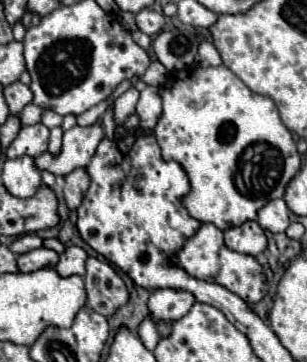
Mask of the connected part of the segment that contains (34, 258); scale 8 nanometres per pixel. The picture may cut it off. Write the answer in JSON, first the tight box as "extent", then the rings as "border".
{"extent":[16,247,58,273],"border":[[[40,247],[40,249],[34,249],[34,251],[30,251],[30,253],[18,255],[16,263],[18,263],[18,269],[20,269],[20,271],[32,273],[32,271],[42,269],[42,267],[46,267],[46,265],[56,265],[56,263],[58,263],[58,255],[56,255],[52,249]]]}

